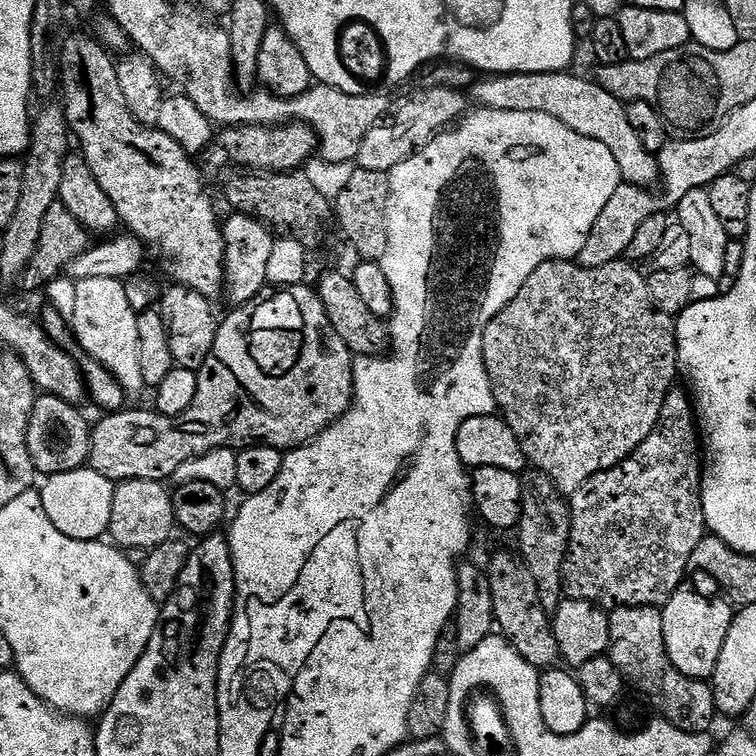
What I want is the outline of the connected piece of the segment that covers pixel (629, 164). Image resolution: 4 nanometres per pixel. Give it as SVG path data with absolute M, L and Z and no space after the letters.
M575 71L562 72L506 72L488 74L473 86L470 96L481 108L490 110L522 110L550 114L550 118L558 118L562 126L570 126L572 132L582 134L586 138L594 138L614 154L614 162L618 162L623 183L636 184L639 188L648 188L660 180L660 166L657 157L647 152L638 142L638 134L630 130L630 122L626 122L625 101L614 98L595 79L575 76Z

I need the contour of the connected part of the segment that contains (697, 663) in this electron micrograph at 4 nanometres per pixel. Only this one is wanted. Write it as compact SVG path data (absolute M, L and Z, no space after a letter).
M688 587L677 588L674 595L662 605L662 634L666 638L666 654L682 674L708 682L714 674L714 666L718 666L718 654L722 654L722 645L726 643L734 608L727 599L711 600Z

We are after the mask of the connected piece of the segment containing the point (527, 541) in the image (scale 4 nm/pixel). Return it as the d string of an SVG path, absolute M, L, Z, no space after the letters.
M535 470L523 477L522 518L518 525L520 548L518 555L534 574L538 598L545 612L555 612L564 596L564 559L568 557L568 543L572 529L572 509L564 493L559 492L549 476Z

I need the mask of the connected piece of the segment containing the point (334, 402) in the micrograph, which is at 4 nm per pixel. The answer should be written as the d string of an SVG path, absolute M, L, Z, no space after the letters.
M307 283L295 284L289 288L279 290L268 286L250 302L233 307L231 309L232 313L225 320L223 317L219 321L216 337L214 338L214 350L210 350L210 358L206 358L206 362L196 374L198 394L194 394L194 402L190 406L190 410L186 410L177 416L162 416L155 410L139 412L138 409L130 409L131 407L129 407L127 410L105 415L103 417L105 420L100 420L97 424L95 421L92 428L92 452L88 456L90 467L113 482L121 480L159 480L164 482L172 477L174 470L178 470L178 466L182 466L182 462L190 462L190 458L198 458L210 450L218 450L219 448L239 450L253 448L255 444L265 444L271 448L281 450L300 448L304 444L310 443L315 436L322 434L334 421L344 416L348 407L352 405L352 387L354 386L352 366L354 357L352 351L346 346L346 342L342 342L342 338L338 338L338 330L334 330L334 326L330 326L330 318L326 318L326 310L320 301L319 291L315 287L308 287Z

